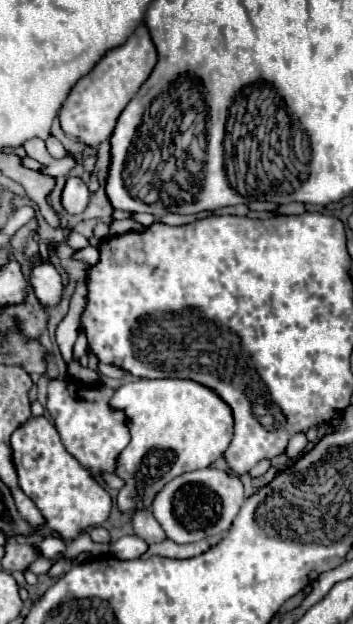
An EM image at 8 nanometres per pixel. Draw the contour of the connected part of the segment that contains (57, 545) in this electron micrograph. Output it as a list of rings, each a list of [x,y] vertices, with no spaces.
[[[44,526],[38,530],[38,534],[44,534],[44,536],[46,536],[46,538],[40,542],[40,550],[42,550],[42,556],[44,556],[44,558],[50,558],[50,556],[54,556],[56,552],[66,550],[66,542],[64,542],[62,538],[50,536],[50,532],[48,532]]]

